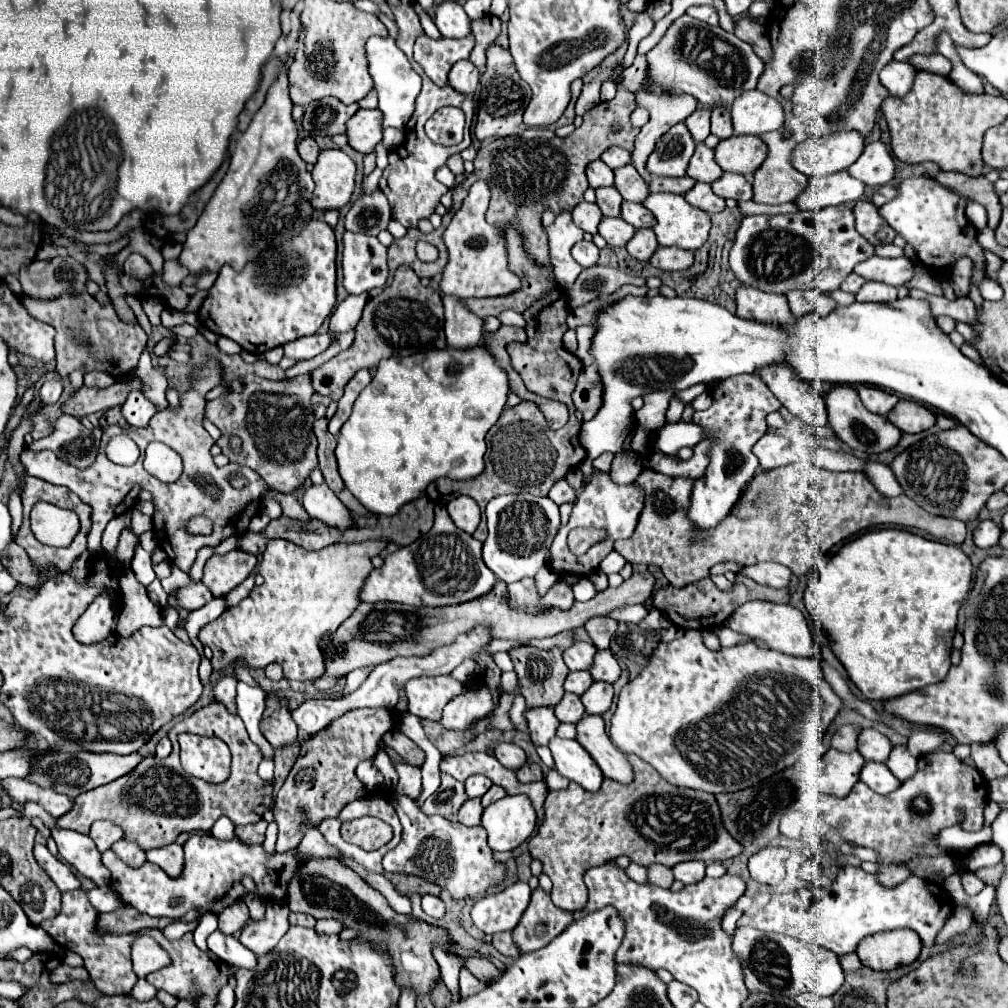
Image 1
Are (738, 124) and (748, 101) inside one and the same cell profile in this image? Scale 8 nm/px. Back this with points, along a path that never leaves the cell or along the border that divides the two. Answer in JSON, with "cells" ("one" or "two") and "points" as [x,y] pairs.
{"cells":"one","points":[[739,108]]}

